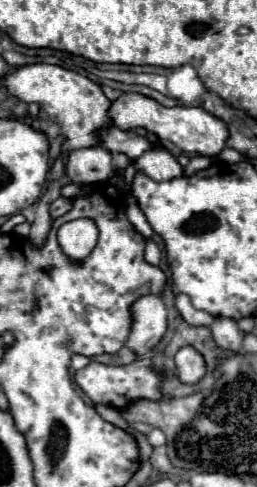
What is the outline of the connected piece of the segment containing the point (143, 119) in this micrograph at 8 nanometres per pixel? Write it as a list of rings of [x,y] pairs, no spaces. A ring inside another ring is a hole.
[[[122,93],[112,103],[110,117],[112,117],[114,125],[120,127],[120,129],[132,131],[136,127],[144,127],[150,133],[154,133],[158,139],[172,141],[184,153],[206,155],[206,157],[218,155],[226,147],[228,137],[230,137],[228,125],[202,107],[172,107],[172,109],[168,109],[168,107],[152,101],[150,97],[136,95],[136,93]]]

